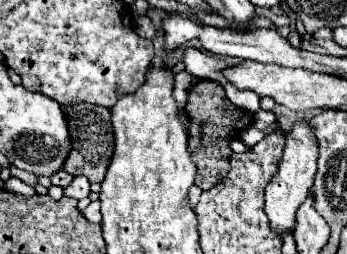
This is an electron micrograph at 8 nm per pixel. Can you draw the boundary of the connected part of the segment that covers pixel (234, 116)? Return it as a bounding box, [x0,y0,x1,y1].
[185,81,253,191]

